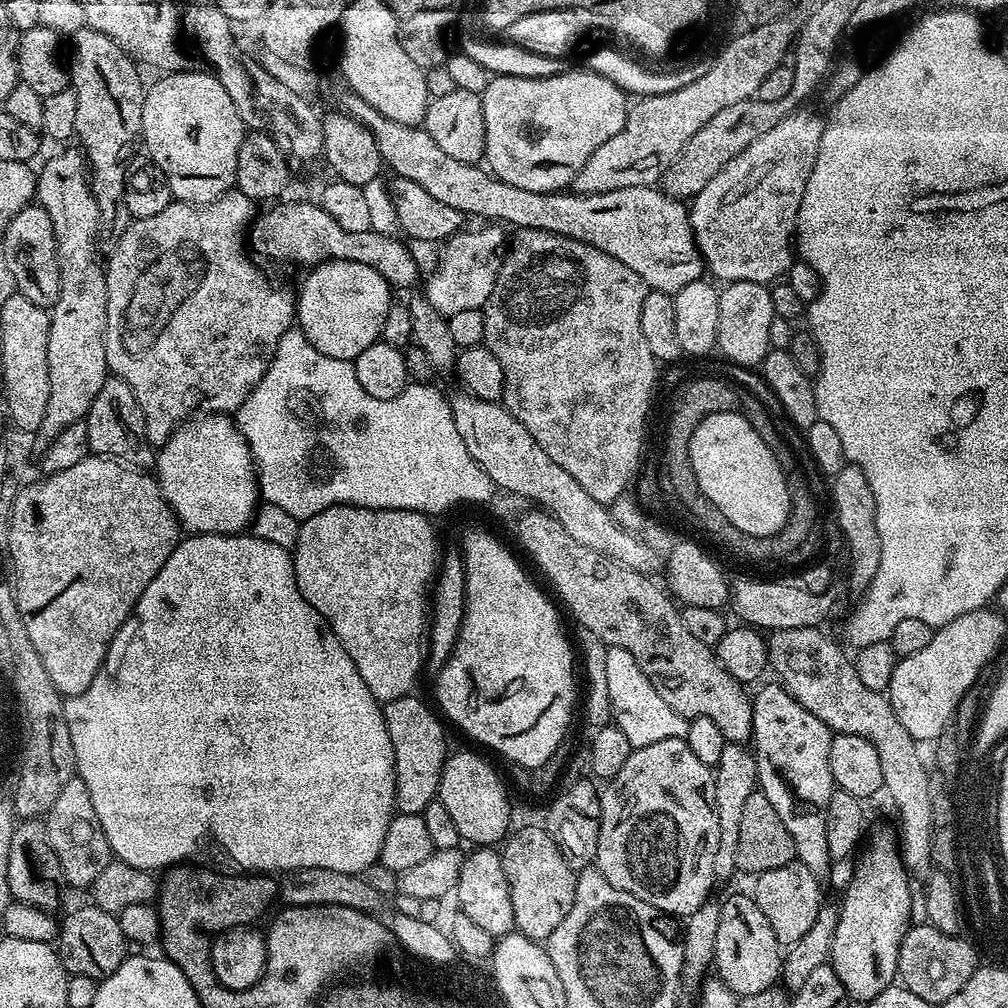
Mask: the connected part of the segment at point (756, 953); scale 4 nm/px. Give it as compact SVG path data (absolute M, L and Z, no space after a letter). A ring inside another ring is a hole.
M736 892L720 904L718 938L714 946L715 975L737 998L777 987L782 976L782 945L770 930L770 921L751 895Z

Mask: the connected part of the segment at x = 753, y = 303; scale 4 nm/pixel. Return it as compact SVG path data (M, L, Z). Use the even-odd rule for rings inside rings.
M728 282L723 285L718 302L718 338L716 348L728 360L754 369L763 364L770 342L770 322L778 308L772 305L769 289L758 282Z

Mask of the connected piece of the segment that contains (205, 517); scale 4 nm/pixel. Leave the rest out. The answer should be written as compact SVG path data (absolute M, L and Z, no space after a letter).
M211 413L181 424L167 442L159 445L154 456L154 475L160 483L164 501L172 507L181 527L189 533L235 535L245 531L255 516L260 500L256 468L247 442L229 415Z

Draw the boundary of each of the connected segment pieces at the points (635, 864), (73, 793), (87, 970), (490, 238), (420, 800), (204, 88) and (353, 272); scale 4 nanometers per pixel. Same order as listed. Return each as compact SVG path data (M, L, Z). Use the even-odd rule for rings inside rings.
M668 737L660 742L653 742L650 746L633 748L630 758L626 758L622 770L614 774L599 789L600 794L600 829L598 830L598 850L596 851L595 867L610 882L610 886L618 886L618 890L626 890L626 894L634 894L634 898L642 898L650 906L654 906L659 912L667 912L673 918L687 918L698 910L698 906L709 903L714 885L714 854L718 854L718 814L716 804L712 801L712 778L713 769L690 750L684 738Z
M73 778L62 786L54 806L46 814L48 841L58 858L64 879L76 888L91 889L93 882L112 863L112 848L106 842L106 834L102 834L102 826L98 822L98 814L94 814L94 802L90 802L90 790L86 790L86 782Z
M95 906L76 908L58 924L60 961L69 976L85 976L105 980L126 958L126 941L119 919L113 913Z
M488 222L480 227L484 228L476 228L473 232L461 230L443 241L441 248L444 249L428 276L428 285L422 288L423 295L427 296L430 306L434 306L438 314L449 317L461 310L483 309L494 290L502 263L502 249L506 244L505 229L496 222Z
M416 694L385 700L382 707L386 730L390 734L390 746L394 746L395 811L419 816L431 800L437 799L444 761L450 755L448 740L440 725L441 717L435 711L432 713Z
M208 70L188 71L161 75L160 81L145 91L140 127L142 144L148 147L147 155L152 163L159 166L162 174L166 174L166 182L177 201L186 204L209 204L223 196L236 183L238 150L244 141L246 129L242 118L238 118L238 110L234 110L234 102L230 102L230 94L222 90L218 78Z
M325 260L315 265L312 272L304 280L300 292L298 288L298 303L296 315L298 327L304 333L314 350L326 354L326 358L342 358L355 362L358 354L366 350L366 346L380 340L382 322L386 322L386 310L394 303L393 289L378 274L378 270L370 270L370 266L362 266L362 262L346 262L345 260Z

